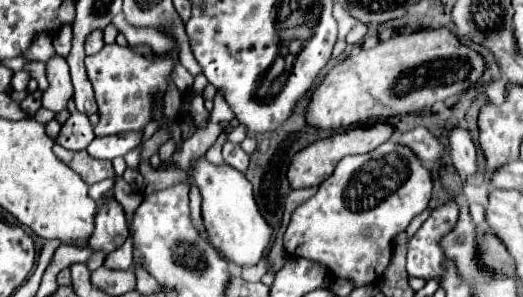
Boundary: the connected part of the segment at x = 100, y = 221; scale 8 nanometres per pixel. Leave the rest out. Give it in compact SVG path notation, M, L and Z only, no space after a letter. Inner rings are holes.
M110 197L100 205L96 213L96 227L90 237L90 245L94 249L112 253L126 241L126 237L128 237L128 223L124 217L124 209L114 197Z

